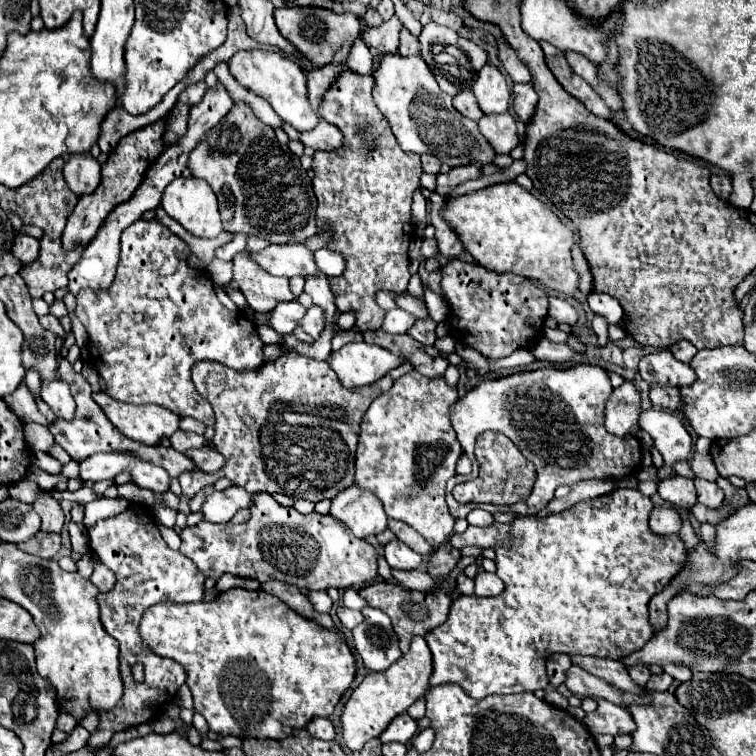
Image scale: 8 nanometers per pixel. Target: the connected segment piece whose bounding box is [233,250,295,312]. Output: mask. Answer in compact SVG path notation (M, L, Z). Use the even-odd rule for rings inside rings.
M247 250L235 254L233 258L233 280L239 282L247 304L255 312L269 312L279 302L295 300L289 290L289 280L263 270Z

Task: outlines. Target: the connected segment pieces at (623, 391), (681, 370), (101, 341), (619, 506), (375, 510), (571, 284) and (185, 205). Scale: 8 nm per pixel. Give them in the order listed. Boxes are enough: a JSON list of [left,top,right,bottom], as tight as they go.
[[605,380,641,436],[639,350,695,386],[75,220,263,426],[425,488,687,700],[329,484,387,540],[443,182,579,296],[161,176,223,238]]

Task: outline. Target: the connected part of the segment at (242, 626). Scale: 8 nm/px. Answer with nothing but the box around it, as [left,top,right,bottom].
[139,588,355,740]

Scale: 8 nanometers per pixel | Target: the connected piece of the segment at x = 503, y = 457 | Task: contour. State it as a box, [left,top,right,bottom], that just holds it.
[453,432,535,504]

